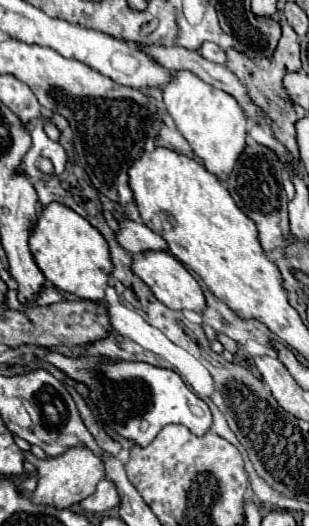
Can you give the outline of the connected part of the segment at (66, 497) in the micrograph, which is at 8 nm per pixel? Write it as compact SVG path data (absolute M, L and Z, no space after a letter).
M84 446L70 448L62 456L48 458L48 460L38 459L31 452L23 451L23 454L26 460L37 468L38 486L30 494L30 500L34 504L46 504L46 506L54 506L58 510L70 508L72 504L78 504L80 500L90 496L94 492L94 486L104 478L102 460L98 460L98 456L94 456L92 450L88 450Z

